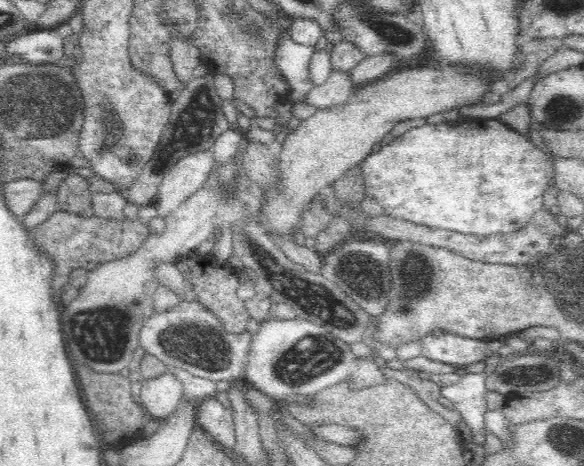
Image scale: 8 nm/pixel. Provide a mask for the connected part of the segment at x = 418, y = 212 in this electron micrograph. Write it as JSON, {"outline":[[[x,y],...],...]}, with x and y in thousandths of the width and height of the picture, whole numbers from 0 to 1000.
{"outline":[[[808,253],[801,262],[767,262],[767,266],[719,266],[675,296],[651,326],[634,326],[616,352],[623,378],[627,421],[640,425],[658,459],[702,472],[709,481],[726,481],[740,489],[784,494],[795,502],[812,502],[815,511],[836,511],[842,502],[887,502],[911,468],[932,451],[928,416],[949,391],[949,352],[925,326],[904,296],[890,292],[884,279],[870,275],[856,258]]]}

